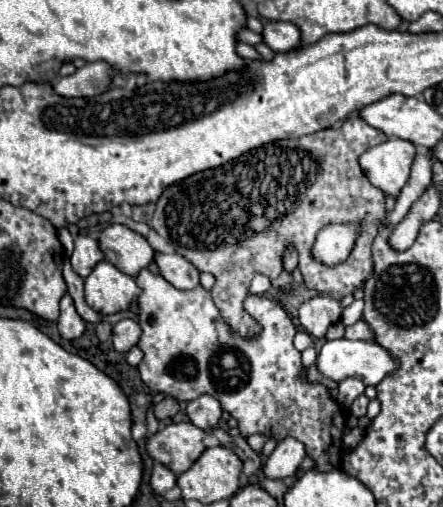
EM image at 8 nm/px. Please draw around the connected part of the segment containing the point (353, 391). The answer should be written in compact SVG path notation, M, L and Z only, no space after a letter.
M356 377L344 379L344 381L338 385L338 403L348 411L350 405L352 405L352 401L354 401L358 395L362 395L364 389L366 389L366 385L364 385L360 379L356 379Z

